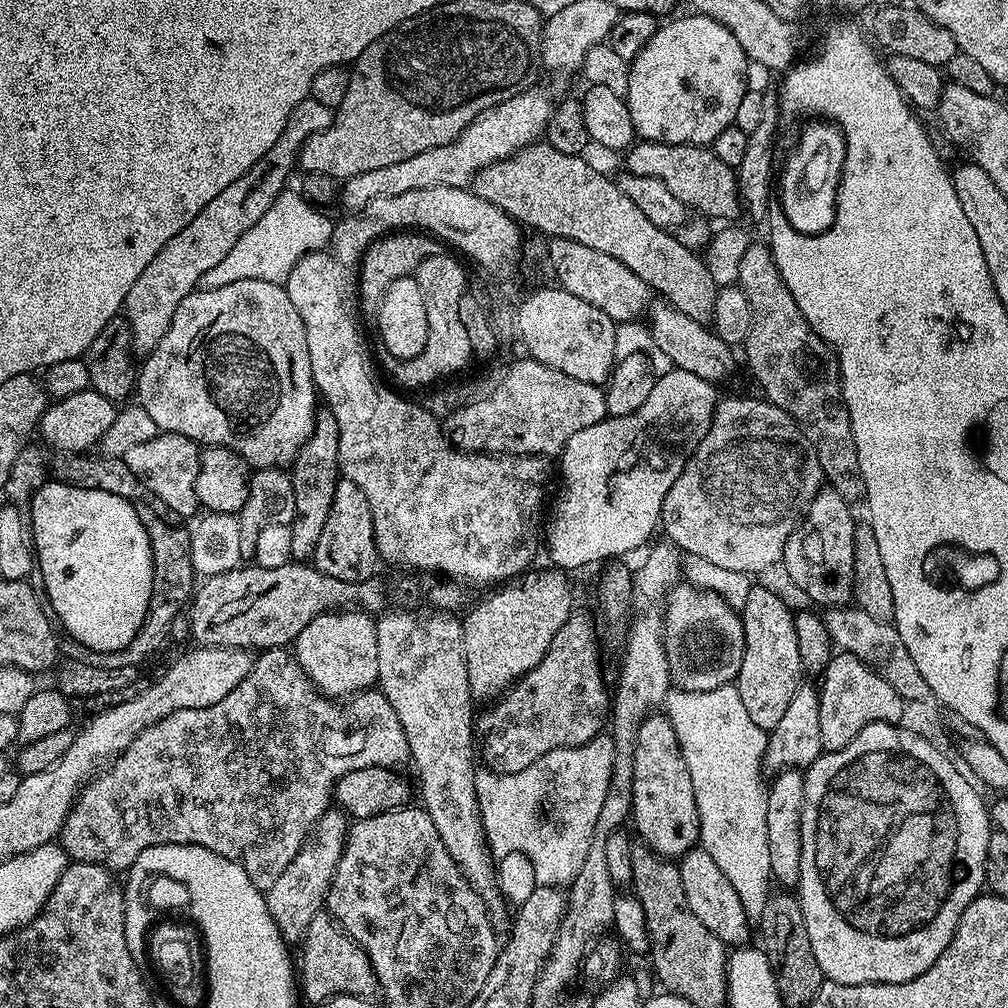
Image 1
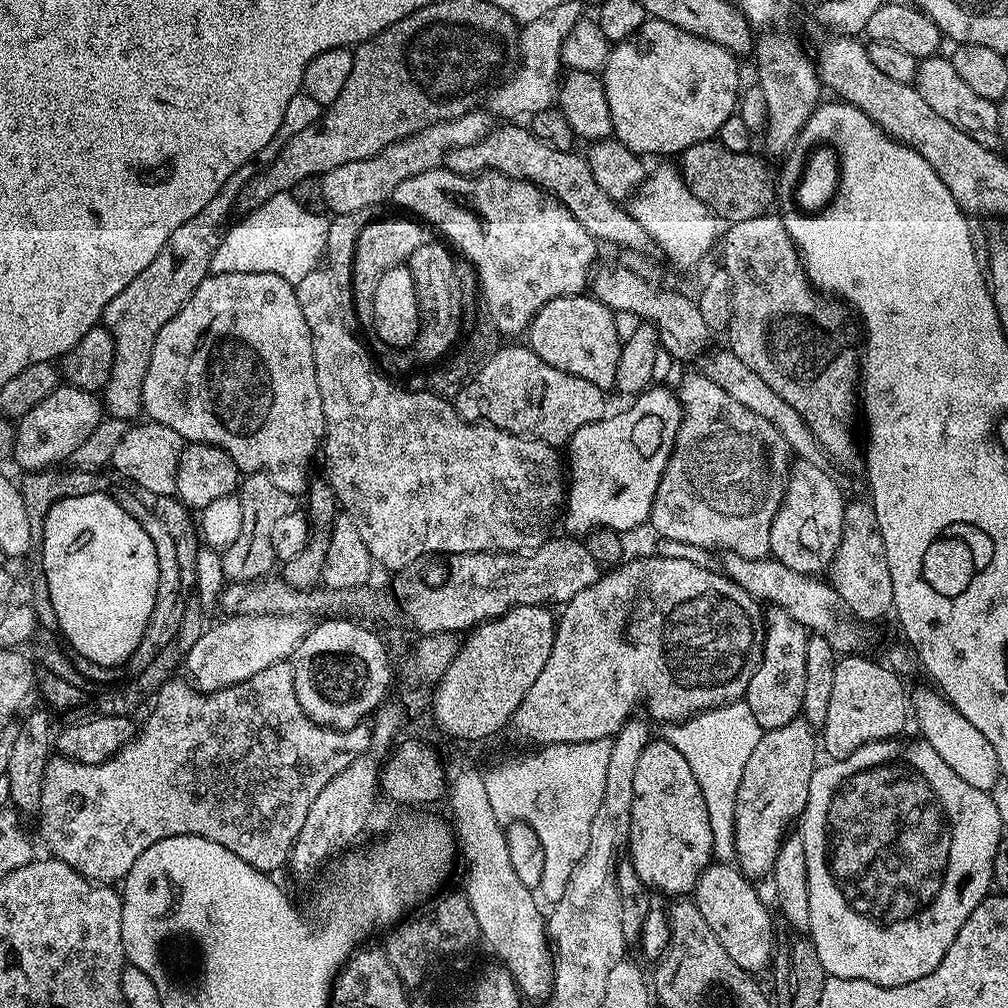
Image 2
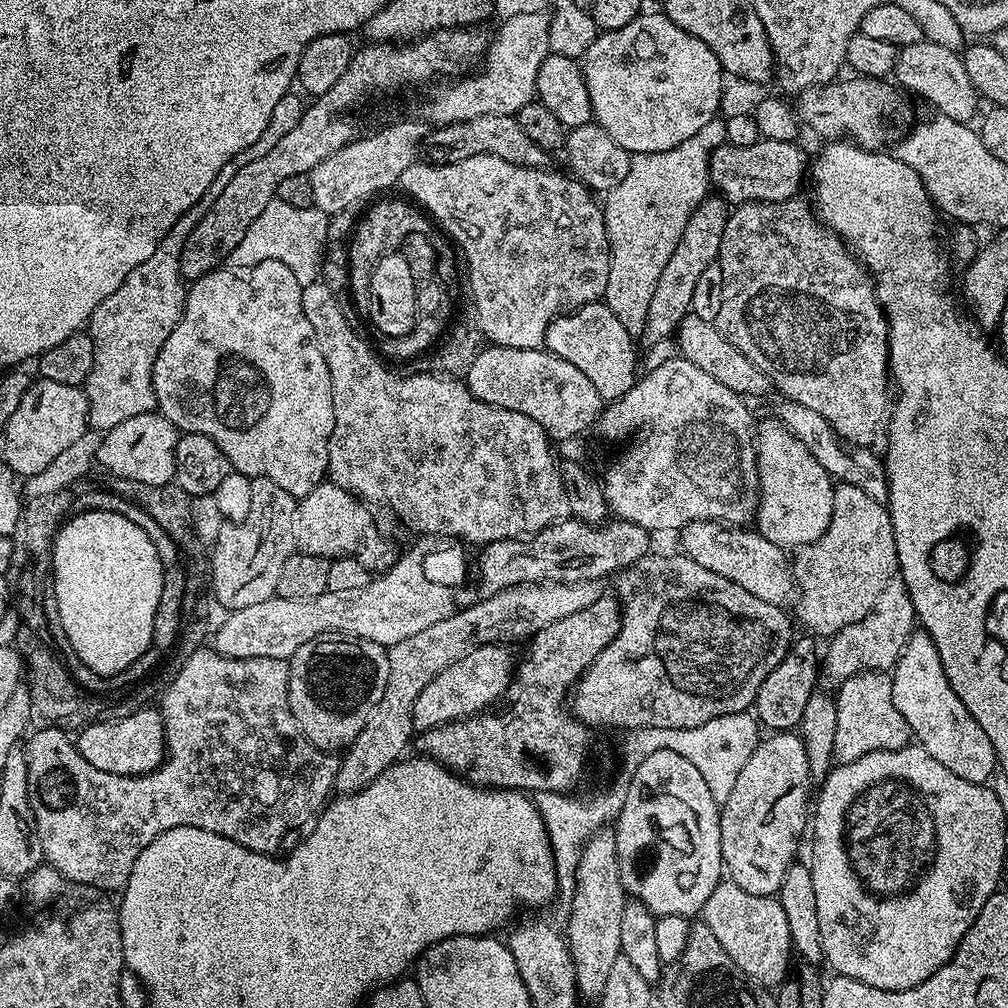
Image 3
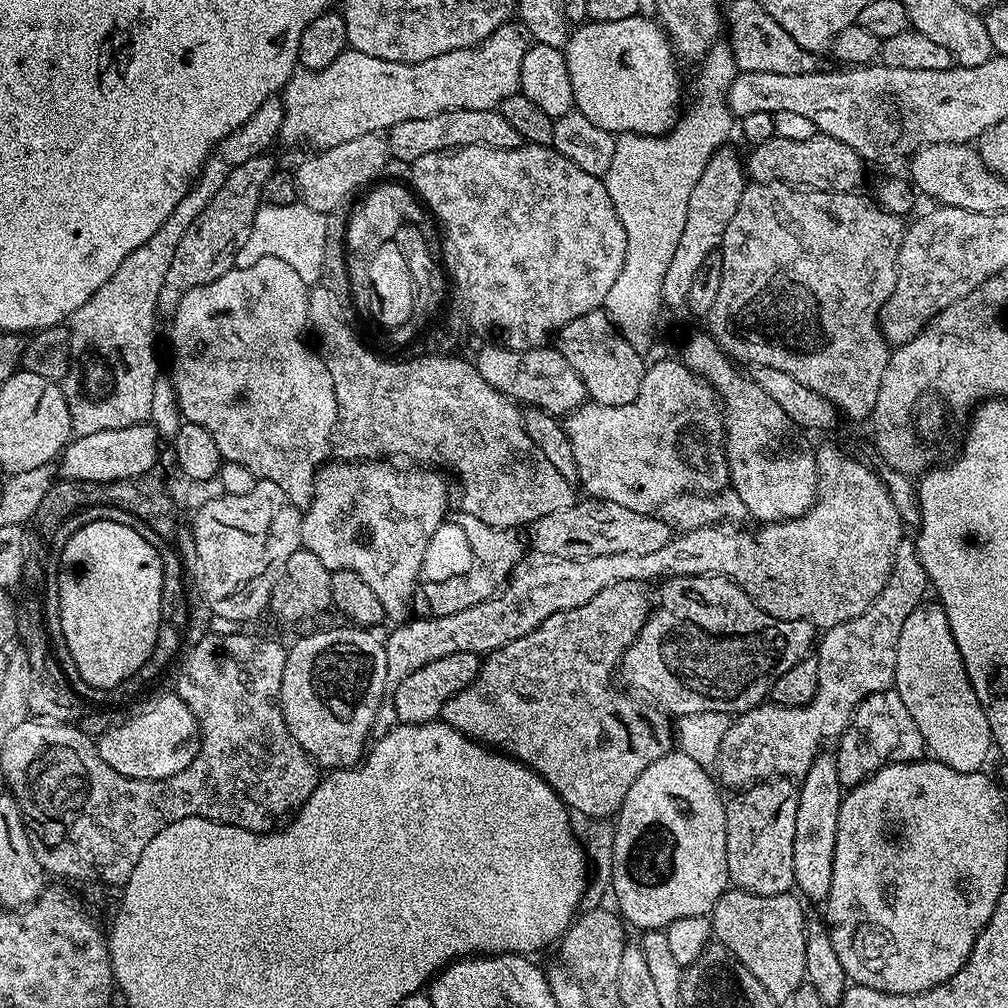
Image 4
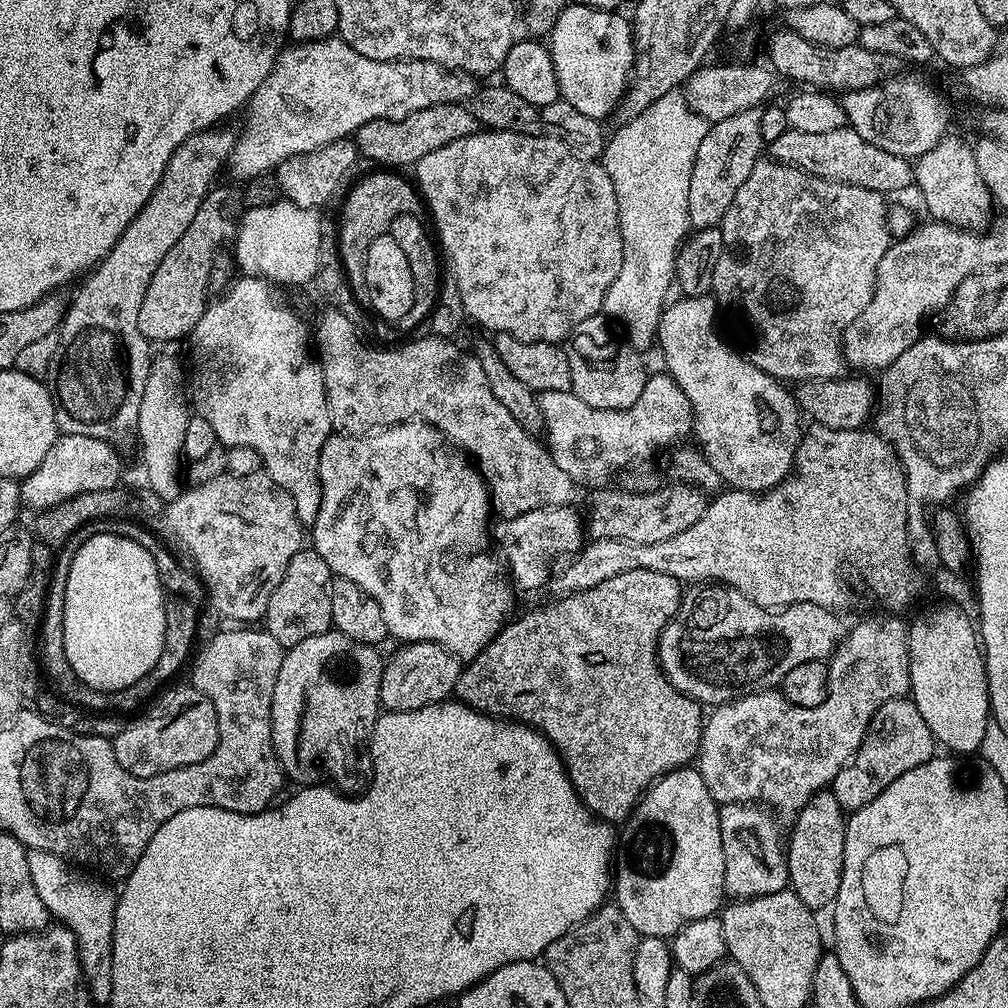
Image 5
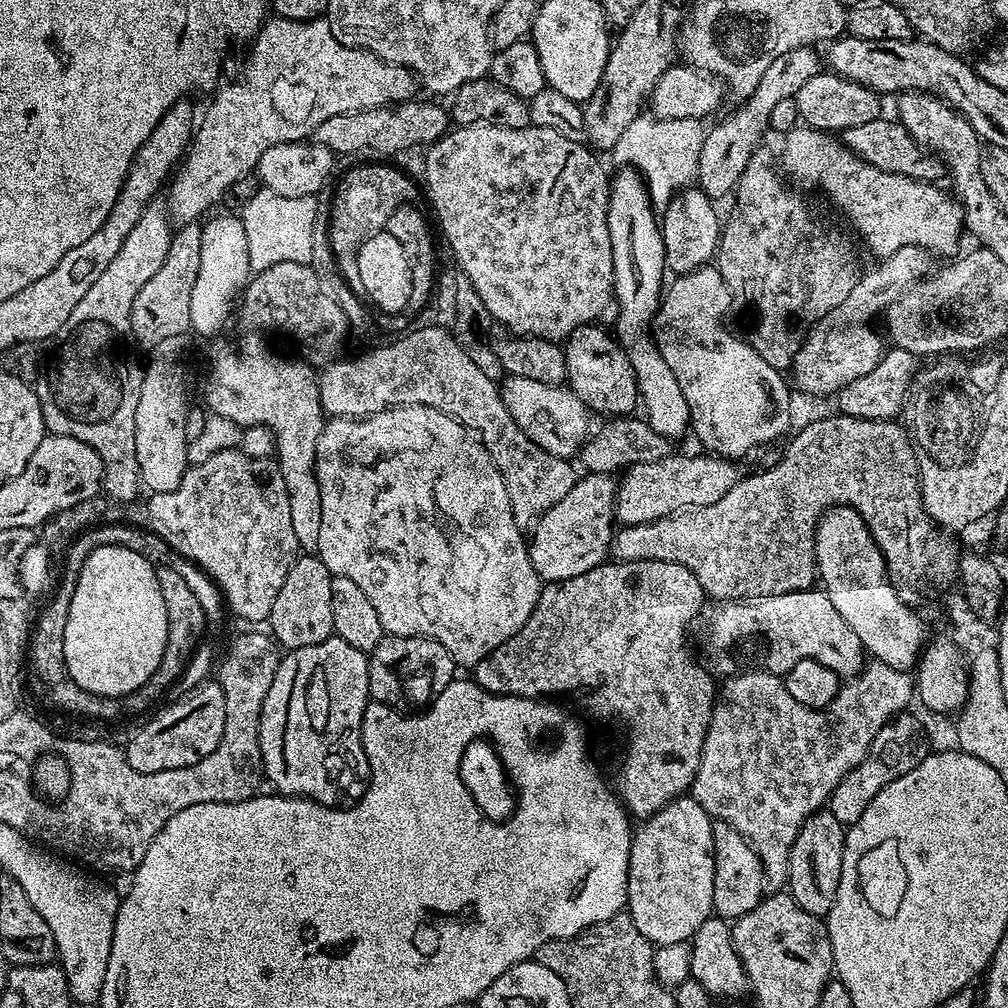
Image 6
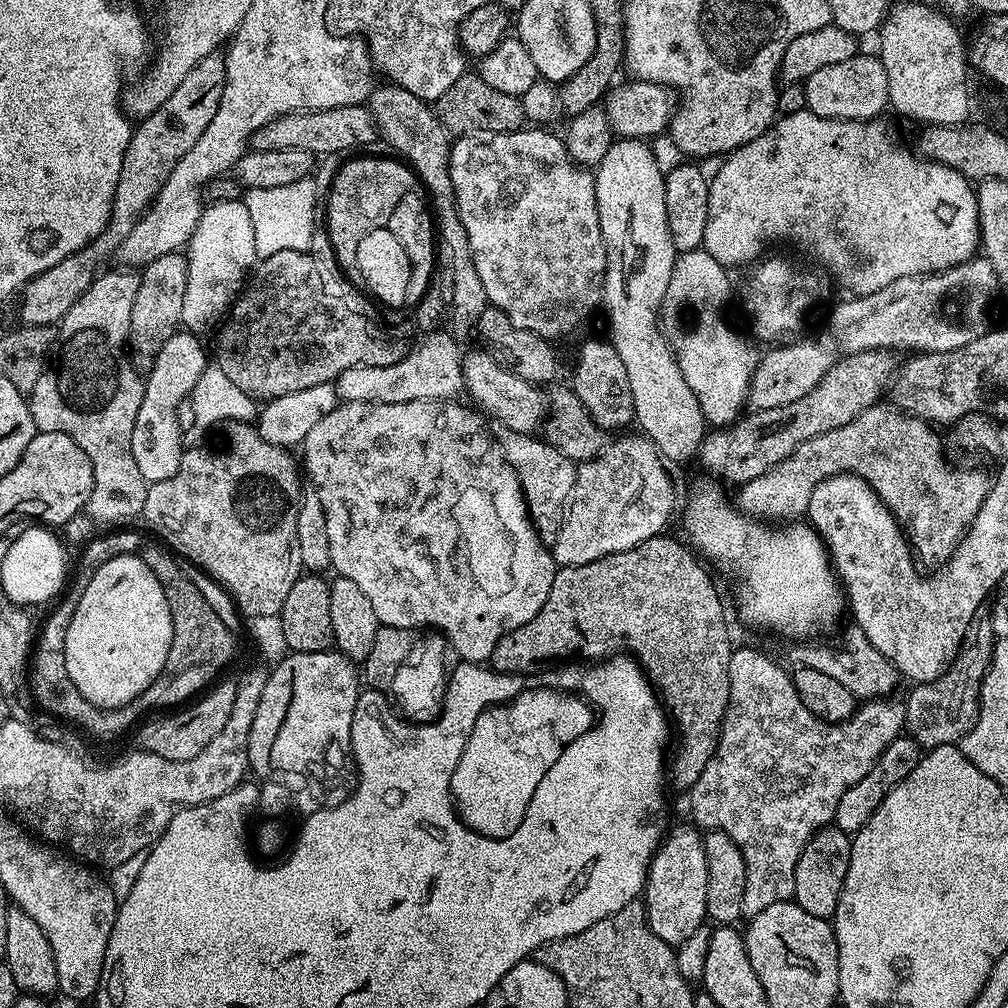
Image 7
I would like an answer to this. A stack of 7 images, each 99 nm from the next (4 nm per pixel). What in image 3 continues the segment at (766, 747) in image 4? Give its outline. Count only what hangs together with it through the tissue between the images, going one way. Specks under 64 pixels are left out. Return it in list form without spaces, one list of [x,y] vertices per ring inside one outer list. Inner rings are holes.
[[[894,578],[886,582],[882,594],[878,594],[878,602],[858,622],[838,630],[827,641],[828,649],[822,652],[822,672],[835,682],[849,680],[852,676],[857,676],[859,672],[883,672],[892,670],[903,648],[908,642],[908,637],[912,635],[917,627],[916,611],[910,602],[910,594],[906,590],[904,581]]]

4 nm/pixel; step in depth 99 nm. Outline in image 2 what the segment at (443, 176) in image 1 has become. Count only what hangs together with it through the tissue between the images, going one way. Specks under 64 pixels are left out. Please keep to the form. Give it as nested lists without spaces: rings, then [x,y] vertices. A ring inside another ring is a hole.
[[[473,110],[453,120],[443,120],[405,140],[386,146],[370,158],[358,162],[345,162],[343,166],[334,166],[334,170],[319,177],[325,209],[332,214],[354,214],[354,210],[375,209],[376,204],[387,201],[414,174],[429,172],[431,168],[441,167],[450,150],[470,146],[487,136],[494,127],[494,120],[487,111]],[[481,111],[481,112],[480,112]]]

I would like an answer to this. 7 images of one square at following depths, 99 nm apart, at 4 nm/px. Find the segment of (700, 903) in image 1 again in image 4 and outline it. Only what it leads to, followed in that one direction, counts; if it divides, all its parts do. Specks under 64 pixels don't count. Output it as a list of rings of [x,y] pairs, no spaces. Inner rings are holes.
[[[729,890],[720,895],[710,913],[713,937],[729,956],[746,966],[746,970],[762,982],[777,1002],[788,1000],[806,980],[808,920],[803,906],[795,895],[786,892],[777,896],[755,896],[753,892]]]

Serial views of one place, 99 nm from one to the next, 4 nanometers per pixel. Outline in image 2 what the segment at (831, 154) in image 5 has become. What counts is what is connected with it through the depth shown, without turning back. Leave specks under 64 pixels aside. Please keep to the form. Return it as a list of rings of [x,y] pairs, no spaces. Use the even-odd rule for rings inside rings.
[[[719,139],[703,140],[679,155],[681,176],[694,198],[702,201],[721,221],[728,224],[746,222],[746,218],[763,216],[773,207],[778,184],[768,173],[767,159],[759,160],[752,152],[726,150]]]

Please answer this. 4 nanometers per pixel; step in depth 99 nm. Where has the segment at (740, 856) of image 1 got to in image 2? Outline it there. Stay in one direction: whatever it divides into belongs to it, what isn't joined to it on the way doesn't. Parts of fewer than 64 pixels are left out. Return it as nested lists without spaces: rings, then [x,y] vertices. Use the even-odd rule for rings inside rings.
[[[736,700],[732,704],[697,712],[688,720],[665,723],[663,728],[663,739],[670,741],[674,750],[678,750],[678,754],[690,762],[690,770],[694,770],[694,778],[698,778],[702,798],[706,798],[713,857],[720,862],[735,861],[734,810],[738,784],[742,782],[742,770],[746,770],[746,762],[762,735],[758,722],[754,722],[754,714],[750,714],[750,706],[743,700]]]

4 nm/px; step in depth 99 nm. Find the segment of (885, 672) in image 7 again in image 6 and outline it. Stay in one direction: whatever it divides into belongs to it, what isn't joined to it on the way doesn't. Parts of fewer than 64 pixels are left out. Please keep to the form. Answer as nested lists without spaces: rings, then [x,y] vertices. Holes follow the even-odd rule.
[[[823,590],[741,598],[721,603],[717,608],[720,609],[713,614],[708,628],[709,650],[745,660],[745,665],[753,669],[783,674],[794,662],[813,660],[830,666],[836,676],[851,678],[866,667],[866,653],[858,634],[846,626],[842,614],[834,610],[834,602]]]

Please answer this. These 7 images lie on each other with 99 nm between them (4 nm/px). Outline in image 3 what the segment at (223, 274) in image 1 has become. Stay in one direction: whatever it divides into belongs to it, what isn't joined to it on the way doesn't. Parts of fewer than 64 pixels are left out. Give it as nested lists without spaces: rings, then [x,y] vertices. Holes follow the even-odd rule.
[[[278,199],[271,200],[266,210],[262,210],[262,214],[258,214],[258,218],[250,222],[250,230],[246,230],[246,238],[238,242],[236,249],[228,256],[227,263],[234,268],[245,268],[258,266],[258,262],[273,260],[282,262],[282,266],[290,266],[294,278],[298,278],[302,286],[317,283],[324,262],[328,218],[328,213],[319,212],[314,206],[298,209]]]

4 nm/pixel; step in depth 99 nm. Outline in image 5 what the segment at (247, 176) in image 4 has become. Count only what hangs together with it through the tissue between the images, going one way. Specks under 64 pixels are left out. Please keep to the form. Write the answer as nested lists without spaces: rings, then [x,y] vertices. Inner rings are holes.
[[[213,187],[202,202],[194,222],[186,229],[186,234],[170,246],[170,254],[162,258],[150,286],[146,288],[146,298],[138,309],[138,330],[150,342],[180,342],[191,337],[198,318],[202,318],[209,303],[208,283],[212,280],[212,267],[216,264],[216,251],[220,244],[235,241],[238,221],[245,211],[244,193],[239,187]]]

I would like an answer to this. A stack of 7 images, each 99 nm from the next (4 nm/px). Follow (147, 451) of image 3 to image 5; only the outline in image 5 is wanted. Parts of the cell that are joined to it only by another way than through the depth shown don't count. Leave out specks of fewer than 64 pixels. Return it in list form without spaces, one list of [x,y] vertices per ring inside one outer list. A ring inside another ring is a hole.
[[[86,434],[57,435],[50,454],[42,458],[38,470],[25,476],[20,484],[20,498],[32,510],[43,510],[74,498],[74,494],[86,494],[90,490],[110,490],[120,481],[120,456],[107,440],[90,438]]]

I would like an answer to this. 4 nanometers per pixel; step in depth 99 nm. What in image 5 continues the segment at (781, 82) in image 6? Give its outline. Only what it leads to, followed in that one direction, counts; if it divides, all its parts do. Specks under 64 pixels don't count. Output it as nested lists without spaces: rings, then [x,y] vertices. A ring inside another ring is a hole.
[[[751,108],[742,114],[715,121],[709,127],[702,146],[694,158],[694,170],[690,174],[690,198],[688,199],[688,223],[693,229],[715,228],[724,219],[734,194],[742,182],[750,178],[750,170],[762,159],[766,145],[762,138],[760,112]]]

